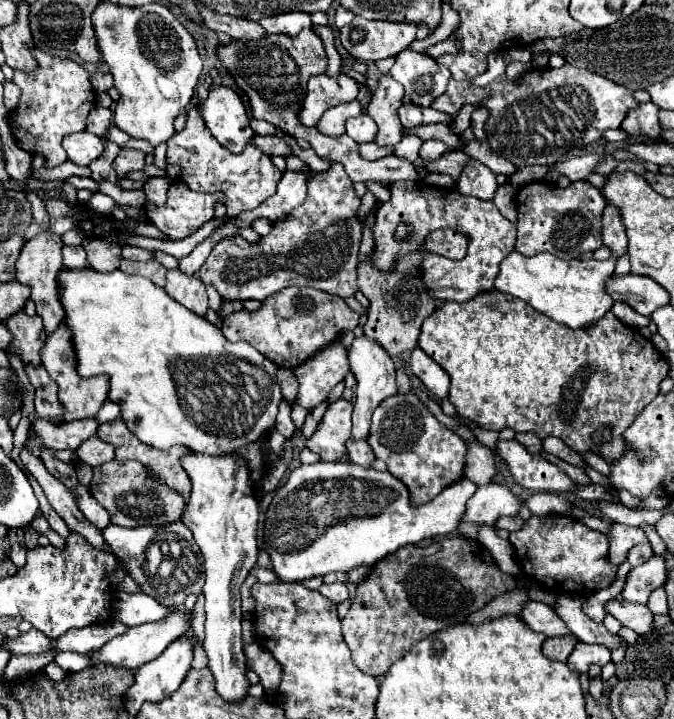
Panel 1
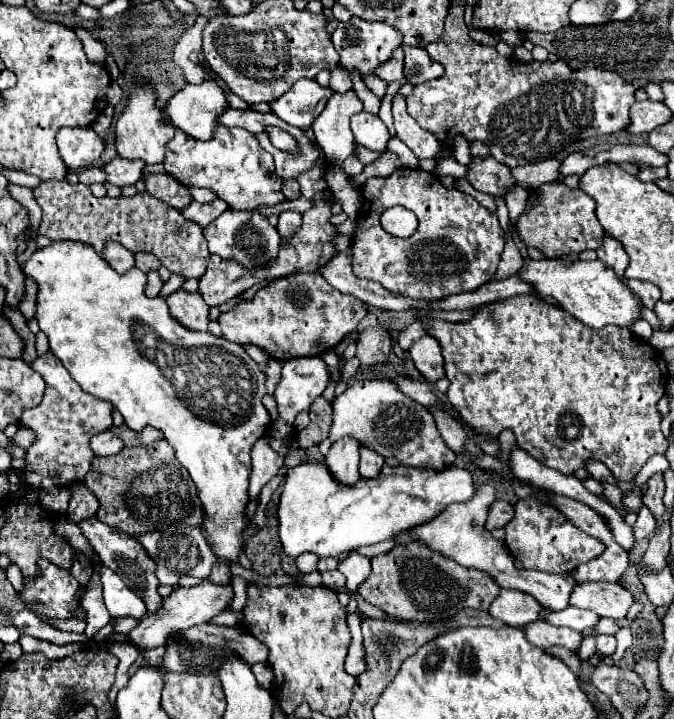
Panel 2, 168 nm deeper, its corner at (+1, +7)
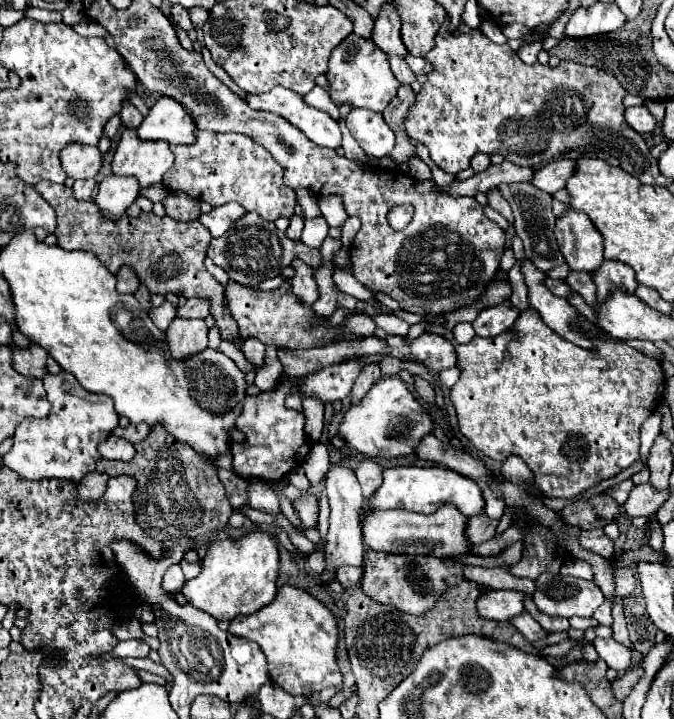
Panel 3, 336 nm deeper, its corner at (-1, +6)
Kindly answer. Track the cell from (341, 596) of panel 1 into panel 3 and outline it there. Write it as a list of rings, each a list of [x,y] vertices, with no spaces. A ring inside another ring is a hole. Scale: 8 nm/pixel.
[[[341,565],[337,567],[337,581],[349,589],[349,587],[355,587],[361,579],[361,567],[349,567],[349,565]]]

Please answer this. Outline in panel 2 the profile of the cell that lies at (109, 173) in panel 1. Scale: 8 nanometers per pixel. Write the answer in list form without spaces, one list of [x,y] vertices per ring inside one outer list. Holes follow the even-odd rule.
[[[87,168],[87,170],[81,170],[79,172],[79,182],[91,186],[95,182],[105,182],[107,174],[101,170],[101,168]]]

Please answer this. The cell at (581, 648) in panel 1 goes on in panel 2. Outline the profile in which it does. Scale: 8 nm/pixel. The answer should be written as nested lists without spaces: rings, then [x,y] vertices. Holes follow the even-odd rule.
[[[597,636],[597,652],[601,656],[611,656],[615,652],[617,640],[615,636]]]

